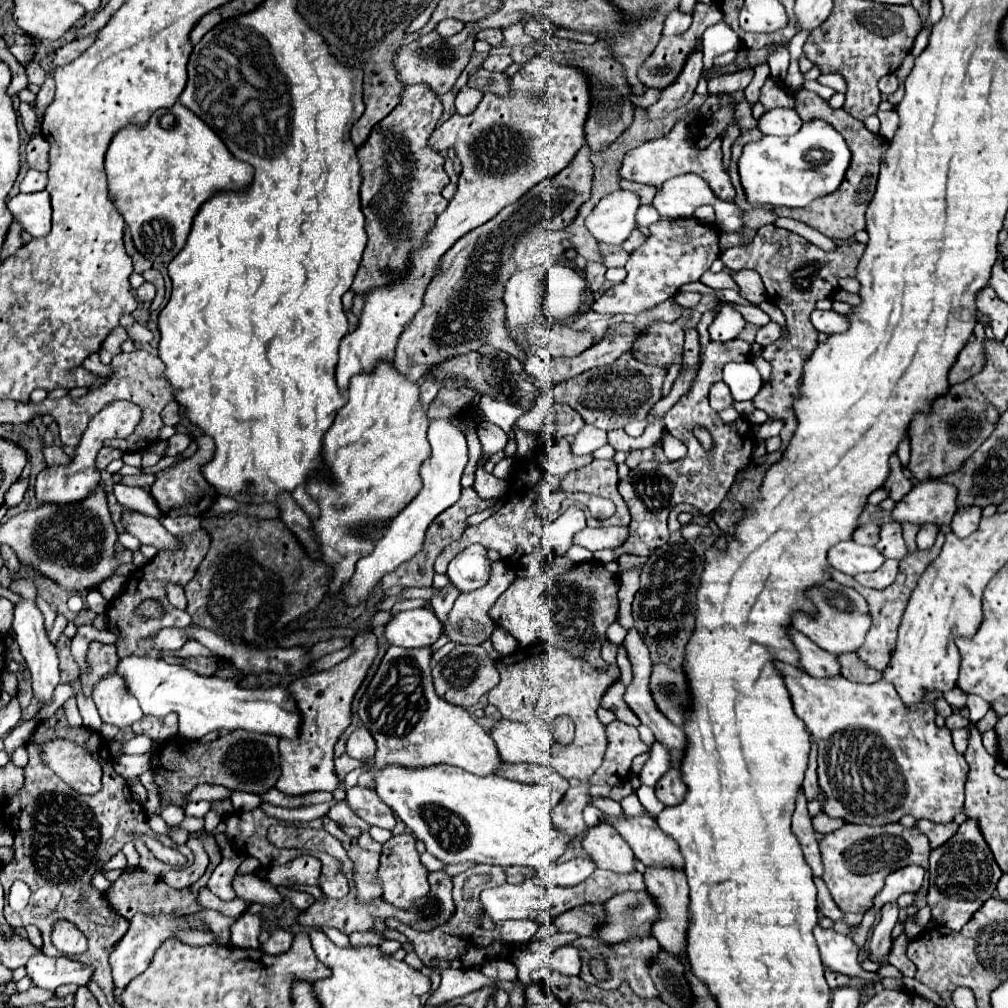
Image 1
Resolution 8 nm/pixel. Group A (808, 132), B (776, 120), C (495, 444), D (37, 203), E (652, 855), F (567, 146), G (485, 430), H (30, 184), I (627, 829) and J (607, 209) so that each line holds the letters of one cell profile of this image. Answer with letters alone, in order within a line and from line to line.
A
B
C G
D
E I
F
H
J

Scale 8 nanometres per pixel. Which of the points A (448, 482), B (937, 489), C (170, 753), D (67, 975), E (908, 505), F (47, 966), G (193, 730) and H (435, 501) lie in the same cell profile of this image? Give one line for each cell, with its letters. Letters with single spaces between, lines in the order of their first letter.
A H
B E
C
D F
G

